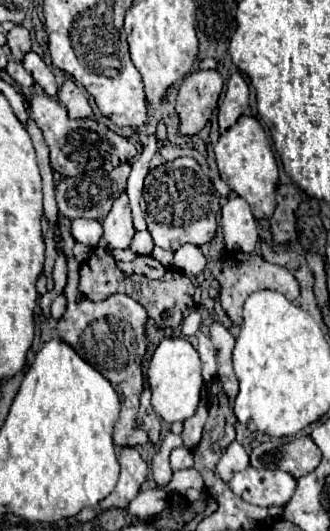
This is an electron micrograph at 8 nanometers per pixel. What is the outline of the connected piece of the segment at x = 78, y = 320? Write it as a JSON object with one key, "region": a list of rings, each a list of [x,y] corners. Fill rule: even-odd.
{"region":[[[60,215],[58,223],[56,223],[56,235],[58,235],[60,249],[62,249],[66,263],[68,263],[68,283],[64,289],[64,295],[68,299],[68,307],[62,315],[62,319],[58,321],[56,329],[58,329],[60,337],[68,345],[72,345],[84,361],[88,361],[94,369],[98,369],[112,383],[112,387],[118,391],[120,403],[122,403],[122,413],[120,413],[120,419],[114,427],[114,443],[120,447],[144,445],[144,443],[148,443],[148,435],[144,431],[136,429],[134,421],[136,421],[136,413],[138,413],[138,399],[140,399],[140,393],[144,389],[142,359],[144,359],[146,349],[148,349],[148,339],[146,339],[148,313],[140,303],[136,303],[128,295],[116,293],[100,303],[78,297],[80,263],[76,261],[74,251],[72,251],[76,241],[72,239],[70,225],[72,225],[70,219],[64,219]]]}

